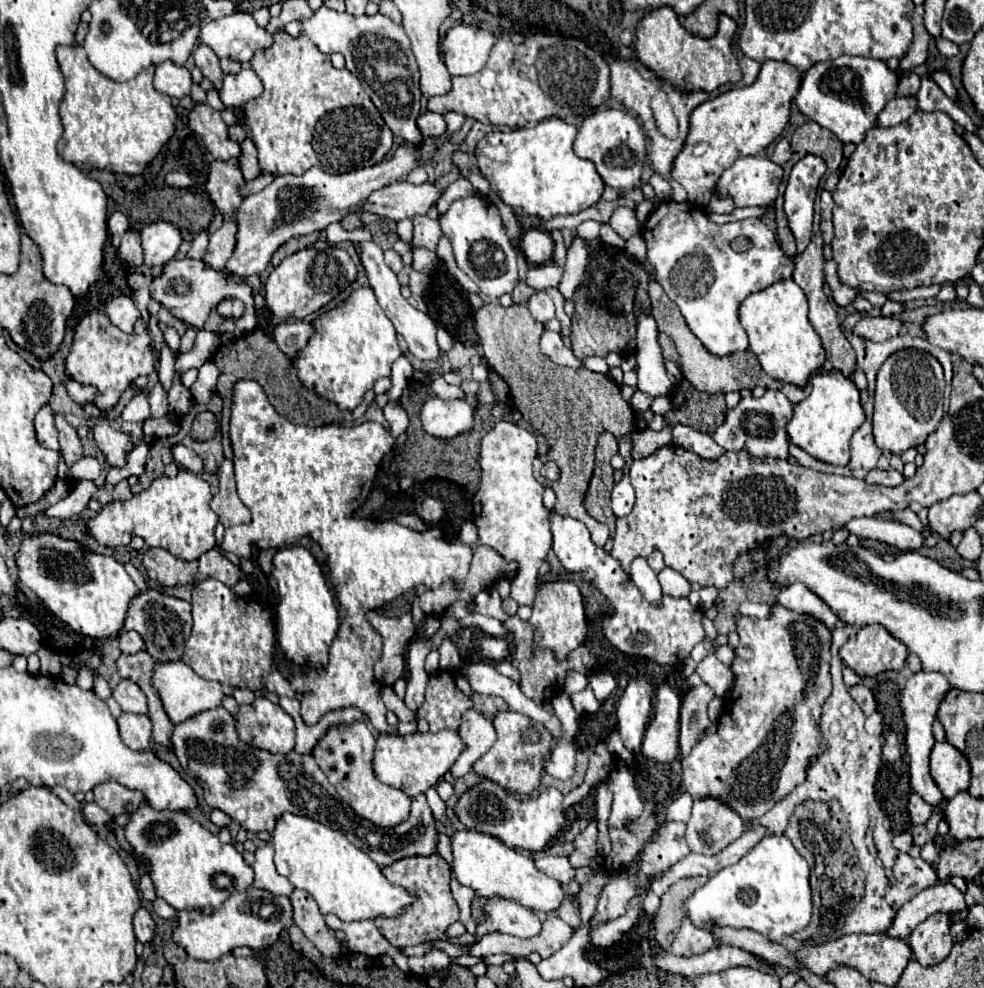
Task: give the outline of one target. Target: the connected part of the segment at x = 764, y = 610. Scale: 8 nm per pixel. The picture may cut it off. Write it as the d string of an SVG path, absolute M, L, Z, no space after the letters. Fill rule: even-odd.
M742 603L740 605L740 613L748 615L748 617L758 617L758 619L766 619L772 615L772 607L770 605L760 605L760 603Z

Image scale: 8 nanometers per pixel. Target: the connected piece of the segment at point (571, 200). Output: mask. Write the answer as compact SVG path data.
M558 117L544 119L516 131L492 131L476 147L476 161L490 189L510 207L544 219L576 215L602 197L604 181L592 161L580 159L574 149L576 127Z

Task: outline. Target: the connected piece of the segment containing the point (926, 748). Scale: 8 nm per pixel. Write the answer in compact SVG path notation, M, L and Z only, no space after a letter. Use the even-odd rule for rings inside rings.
M920 671L916 675L912 675L902 691L902 713L904 713L904 723L906 723L906 751L910 755L910 787L914 793L918 793L930 807L932 807L932 813L940 815L940 821L938 821L938 833L936 833L936 847L940 849L946 849L946 847L954 847L958 841L954 837L948 835L948 823L946 823L946 817L944 817L944 811L942 811L942 803L944 803L944 797L940 793L940 789L936 787L936 783L932 781L930 777L930 751L932 751L932 745L934 745L934 735L932 735L932 723L936 719L936 713L938 713L938 707L944 699L944 695L948 693L950 689L950 683L948 679L942 675L942 673L928 673L928 671Z

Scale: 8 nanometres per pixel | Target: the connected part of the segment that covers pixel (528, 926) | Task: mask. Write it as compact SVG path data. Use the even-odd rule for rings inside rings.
M490 897L484 905L484 921L478 925L476 939L486 933L498 931L516 937L534 937L542 929L542 921L532 909L518 905L518 901L506 901L502 897Z

